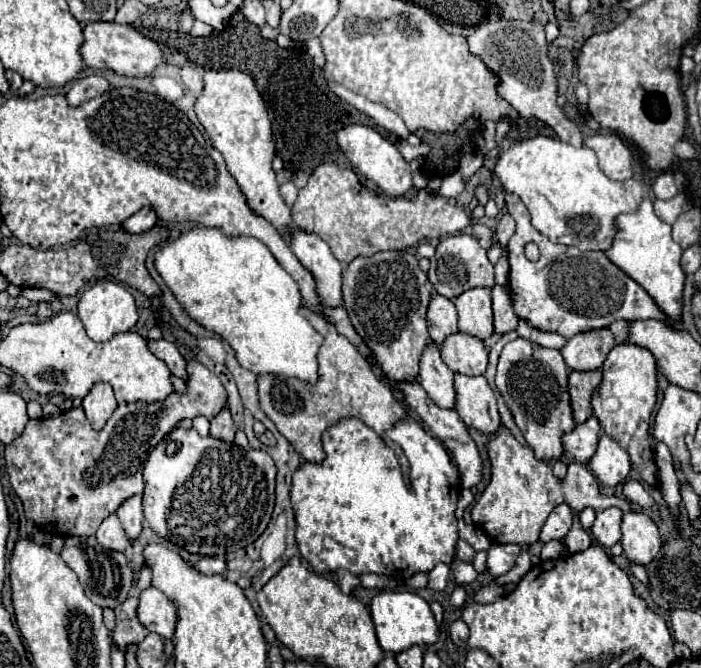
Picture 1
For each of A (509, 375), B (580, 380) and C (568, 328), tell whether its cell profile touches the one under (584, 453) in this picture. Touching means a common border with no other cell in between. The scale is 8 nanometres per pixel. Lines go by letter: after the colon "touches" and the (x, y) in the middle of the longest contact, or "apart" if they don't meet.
A: touches (566, 433)
B: touches (586, 420)
C: apart

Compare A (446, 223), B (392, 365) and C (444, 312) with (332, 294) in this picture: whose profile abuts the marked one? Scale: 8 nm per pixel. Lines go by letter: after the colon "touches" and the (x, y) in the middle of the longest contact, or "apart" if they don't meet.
A: touches (322, 240)
B: touches (342, 285)
C: apart

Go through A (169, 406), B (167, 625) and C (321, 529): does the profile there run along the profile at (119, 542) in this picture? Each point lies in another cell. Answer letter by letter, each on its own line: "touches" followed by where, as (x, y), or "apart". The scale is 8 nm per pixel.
A: touches (102, 521)
B: apart
C: apart

